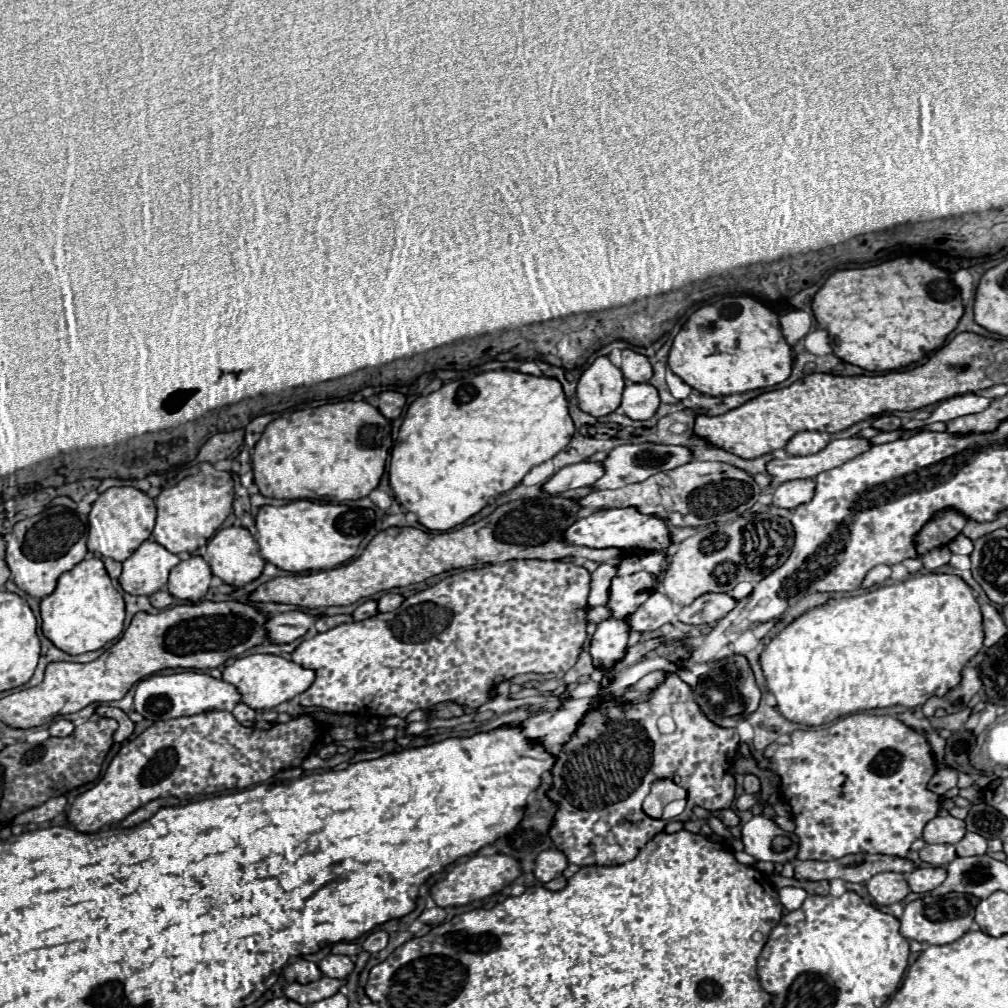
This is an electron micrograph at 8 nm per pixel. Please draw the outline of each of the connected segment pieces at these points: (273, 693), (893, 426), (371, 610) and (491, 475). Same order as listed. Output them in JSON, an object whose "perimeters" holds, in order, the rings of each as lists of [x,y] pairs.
{"perimeters":[[[[253,654],[253,656],[235,658],[231,666],[227,664],[223,668],[221,678],[237,688],[237,692],[241,694],[241,702],[247,704],[249,708],[271,710],[271,708],[279,706],[281,702],[287,702],[287,700],[299,696],[301,692],[305,692],[313,684],[315,672],[307,670],[291,660],[273,656],[273,654]]],[[[885,414],[885,416],[879,416],[871,426],[877,428],[879,432],[891,432],[891,430],[897,430],[901,426],[901,418],[897,418],[893,414]]],[[[367,600],[363,602],[355,612],[353,612],[353,620],[365,620],[377,614],[377,600]]],[[[515,370],[481,372],[471,378],[447,382],[439,390],[419,396],[407,408],[399,440],[391,450],[388,476],[397,502],[433,532],[445,532],[463,524],[489,504],[489,496],[495,498],[509,492],[533,466],[551,460],[567,448],[575,432],[567,406],[559,380]]]]}

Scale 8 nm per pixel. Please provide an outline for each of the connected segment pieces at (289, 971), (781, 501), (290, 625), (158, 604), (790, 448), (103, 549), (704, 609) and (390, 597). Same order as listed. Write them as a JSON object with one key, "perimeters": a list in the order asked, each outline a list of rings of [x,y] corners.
{"perimeters":[[[[297,958],[297,960],[293,960],[291,964],[285,966],[283,976],[285,976],[287,982],[307,984],[307,982],[319,980],[323,974],[319,972],[319,968],[317,968],[315,962],[309,962],[309,960],[305,960],[305,958]]],[[[789,480],[789,482],[775,488],[773,506],[793,510],[799,504],[805,504],[807,500],[811,500],[813,490],[815,490],[813,480]]],[[[291,610],[283,614],[273,614],[267,618],[267,642],[271,644],[289,644],[307,634],[307,630],[315,624],[315,616],[309,616],[301,610]]],[[[159,590],[159,592],[151,594],[151,596],[149,596],[149,600],[151,600],[151,604],[153,604],[155,608],[159,608],[159,610],[169,608],[169,606],[173,604],[173,596],[171,596],[167,590]]],[[[799,432],[787,442],[785,452],[793,456],[807,456],[823,450],[825,446],[827,446],[827,440],[819,432]]],[[[109,488],[93,502],[89,512],[89,540],[87,548],[99,558],[127,560],[141,542],[145,542],[155,526],[155,502],[137,488]]],[[[703,594],[699,596],[693,604],[681,608],[677,618],[683,624],[713,624],[721,620],[731,608],[735,608],[735,600],[729,598],[727,594]]],[[[385,592],[381,598],[379,598],[379,612],[391,612],[395,608],[401,606],[405,598],[401,594],[393,594],[393,592]]]]}

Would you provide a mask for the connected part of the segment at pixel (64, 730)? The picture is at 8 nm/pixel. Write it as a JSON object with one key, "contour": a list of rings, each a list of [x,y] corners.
{"contour":[[[61,718],[61,720],[55,720],[51,726],[49,726],[49,734],[51,736],[69,736],[71,732],[73,732],[73,722],[71,720],[65,720],[65,718]]]}

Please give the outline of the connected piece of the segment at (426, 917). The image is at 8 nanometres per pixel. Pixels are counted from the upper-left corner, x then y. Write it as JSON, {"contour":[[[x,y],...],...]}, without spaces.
{"contour":[[[433,906],[433,908],[425,908],[425,910],[421,912],[419,920],[425,922],[425,924],[431,924],[431,926],[437,926],[437,924],[441,924],[441,922],[445,920],[445,916],[447,916],[447,914],[445,914],[443,908]]]}

